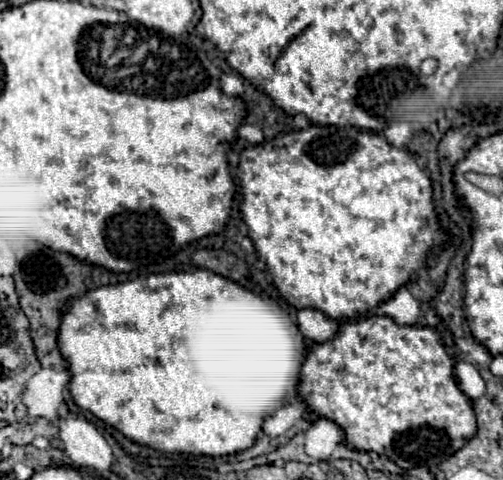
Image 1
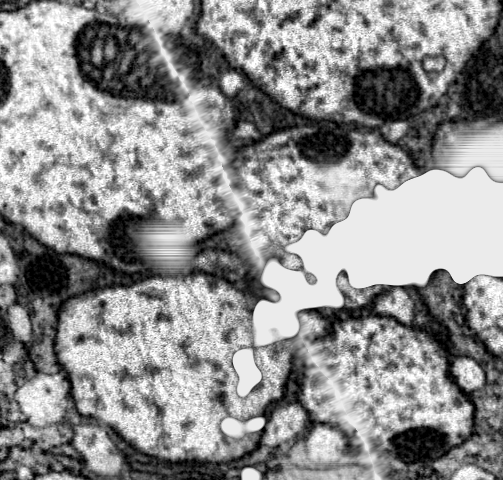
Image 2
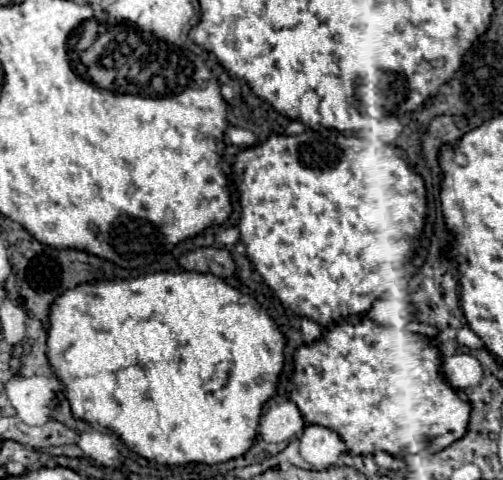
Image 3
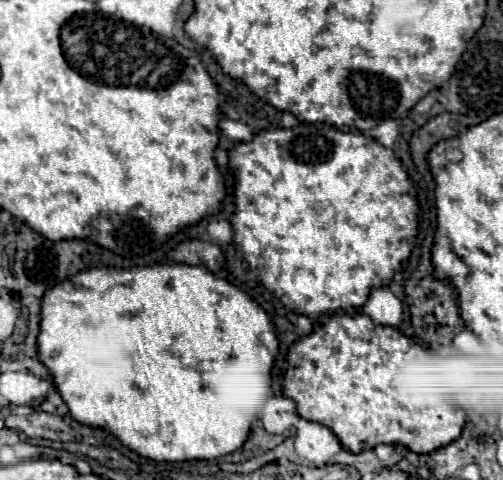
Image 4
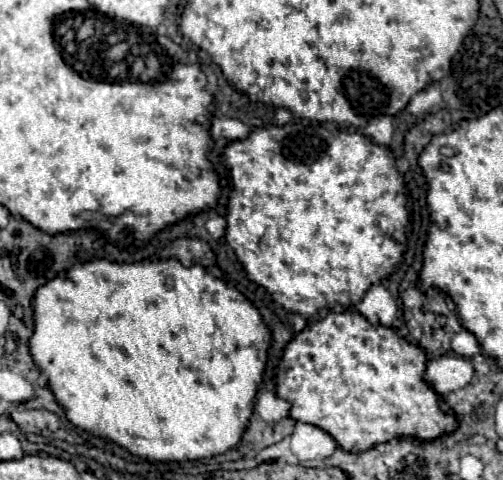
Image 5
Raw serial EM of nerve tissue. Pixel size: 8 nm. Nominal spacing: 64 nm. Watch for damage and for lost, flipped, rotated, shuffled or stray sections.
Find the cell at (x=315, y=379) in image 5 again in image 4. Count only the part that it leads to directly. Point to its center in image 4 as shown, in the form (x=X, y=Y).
(x=369, y=384)

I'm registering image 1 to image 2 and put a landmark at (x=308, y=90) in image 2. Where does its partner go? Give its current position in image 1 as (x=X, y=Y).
(x=305, y=91)

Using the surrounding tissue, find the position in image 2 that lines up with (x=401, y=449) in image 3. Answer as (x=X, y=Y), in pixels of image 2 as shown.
(x=396, y=441)

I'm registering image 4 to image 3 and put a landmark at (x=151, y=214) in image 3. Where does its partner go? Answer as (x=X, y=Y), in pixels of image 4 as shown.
(x=150, y=210)

